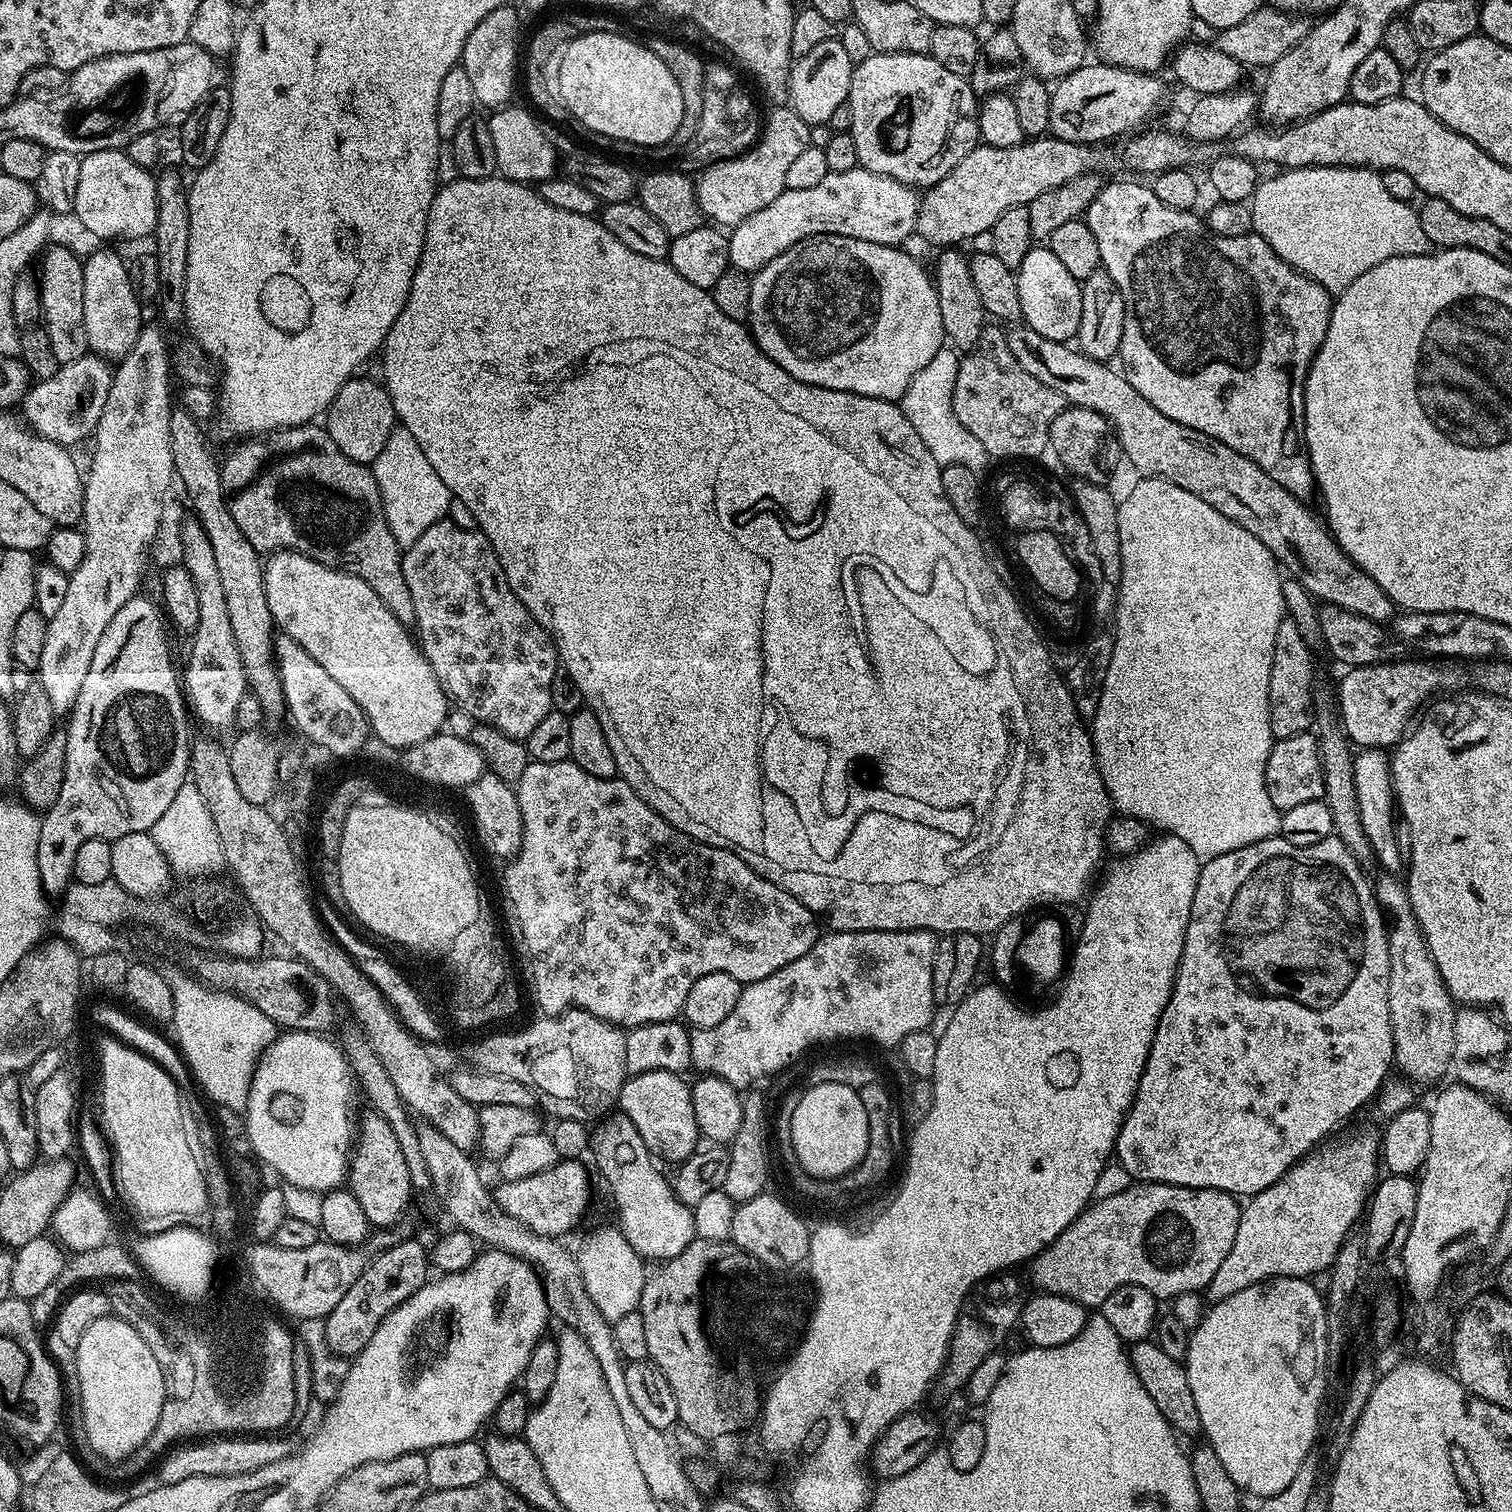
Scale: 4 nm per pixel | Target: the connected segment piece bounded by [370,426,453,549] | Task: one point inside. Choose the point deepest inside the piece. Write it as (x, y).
(414, 498)

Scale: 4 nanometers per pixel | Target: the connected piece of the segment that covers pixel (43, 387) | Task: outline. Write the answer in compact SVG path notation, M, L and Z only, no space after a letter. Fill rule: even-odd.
M89 354L69 364L61 364L54 378L36 380L22 401L22 419L42 438L65 446L80 444L95 433L102 418L102 406L106 406L106 394L110 394L113 365L102 356Z

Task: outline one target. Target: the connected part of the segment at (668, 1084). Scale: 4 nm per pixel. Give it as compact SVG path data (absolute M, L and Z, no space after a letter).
M650 1070L646 1074L629 1076L620 1091L619 1111L634 1122L653 1157L660 1160L686 1161L697 1151L696 1143L702 1140L698 1121L694 1118L694 1102L690 1102L692 1089L689 1081L684 1079L678 1072Z

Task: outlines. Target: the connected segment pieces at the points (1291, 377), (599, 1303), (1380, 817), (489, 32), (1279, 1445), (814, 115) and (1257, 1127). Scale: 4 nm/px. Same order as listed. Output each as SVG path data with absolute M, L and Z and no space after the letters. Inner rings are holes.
M1120 180L1117 184L1105 183L1100 193L1090 202L1086 219L1090 230L1094 230L1094 238L1098 241L1098 254L1103 271L1110 274L1110 278L1118 286L1124 303L1124 329L1122 330L1122 342L1118 353L1119 367L1124 377L1166 418L1174 422L1182 422L1182 426L1190 426L1195 432L1206 434L1226 446L1230 450L1238 450L1250 462L1254 462L1278 486L1290 490L1290 494L1301 498L1313 495L1314 481L1312 479L1312 467L1308 461L1308 454L1304 446L1304 383L1308 368L1312 359L1322 346L1326 338L1326 330L1330 326L1330 314L1334 303L1333 297L1318 282L1310 277L1302 275L1295 268L1278 258L1272 247L1262 237L1249 234L1242 237L1222 237L1211 231L1205 221L1195 211L1174 210L1166 206L1166 202L1158 199L1158 194L1147 183L1135 184L1132 180Z
M619 1227L600 1228L592 1233L585 1242L584 1249L578 1252L578 1263L586 1294L590 1294L590 1302L594 1302L594 1306L609 1322L639 1309L646 1279L646 1264L634 1247L626 1242Z
M1365 748L1355 753L1353 762L1354 786L1357 792L1357 808L1361 814L1361 824L1372 847L1375 863L1380 864L1385 873L1396 874L1405 867L1406 861L1398 854L1398 842L1394 838L1398 823L1396 797L1392 795L1392 766L1387 751Z
M505 6L498 10L490 10L474 30L470 30L470 38L466 38L466 46L460 55L460 64L474 85L474 98L481 109L495 110L505 107L516 88L516 55L521 55L520 20L515 7Z
M1282 1276L1271 1280L1262 1280L1254 1286L1246 1286L1246 1290L1238 1290L1238 1294L1230 1294L1230 1298L1215 1301L1205 1311L1199 1324L1191 1329L1188 1337L1188 1353L1182 1361L1186 1370L1186 1378L1190 1378L1190 1391L1194 1393L1194 1402L1198 1406L1200 1419L1200 1432L1203 1439L1214 1450L1218 1462L1226 1466L1226 1474L1234 1478L1240 1487L1241 1493L1248 1492L1255 1498L1263 1498L1278 1494L1278 1490L1286 1490L1294 1474L1298 1474L1298 1466L1302 1466L1302 1458L1310 1454L1317 1447L1316 1431L1320 1428L1320 1407L1324 1404L1324 1387L1328 1384L1328 1327L1326 1326L1326 1310L1324 1309L1324 1296L1312 1285L1308 1278Z
M833 38L814 46L810 54L806 54L792 65L792 75L788 78L787 95L790 97L790 107L803 118L809 126L827 125L830 114L848 102L848 91L854 65L850 54L839 38Z
M1335 834L1328 836L1322 842L1314 842L1314 846L1295 848L1290 842L1281 840L1279 835L1274 835L1268 840L1254 842L1250 846L1242 846L1242 850L1230 850L1230 854L1222 854L1213 860L1201 863L1198 874L1198 886L1194 890L1194 902L1190 906L1190 922L1184 926L1184 949L1180 965L1176 971L1176 981L1172 987L1172 1001L1166 1006L1162 1018L1156 1027L1154 1042L1150 1046L1148 1061L1144 1067L1142 1078L1138 1082L1136 1097L1132 1107L1128 1109L1128 1116L1120 1128L1116 1139L1115 1159L1132 1175L1133 1181L1145 1184L1173 1184L1183 1188L1205 1188L1206 1190L1222 1190L1237 1198L1251 1198L1257 1196L1262 1190L1278 1182L1292 1167L1299 1164L1305 1156L1309 1155L1321 1142L1327 1141L1328 1136L1347 1116L1352 1116L1364 1103L1371 1101L1380 1090L1380 1085L1389 1079L1394 1068L1394 1042L1392 1041L1392 1027L1390 1026L1390 954L1388 953L1388 932L1386 920L1382 909L1374 895L1373 885L1369 877L1360 869L1358 862L1351 856L1350 850Z

